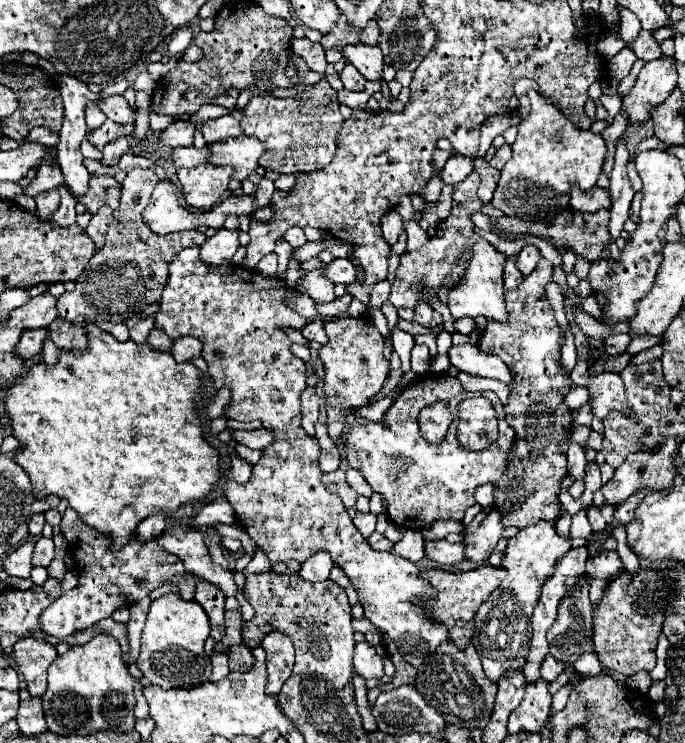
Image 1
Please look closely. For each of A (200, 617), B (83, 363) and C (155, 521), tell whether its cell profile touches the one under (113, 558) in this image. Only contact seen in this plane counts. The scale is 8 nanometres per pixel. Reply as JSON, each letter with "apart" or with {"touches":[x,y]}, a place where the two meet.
{"A":{"touches":[184,599]},"B":{"touches":[101,531]},"C":{"touches":[141,539]}}

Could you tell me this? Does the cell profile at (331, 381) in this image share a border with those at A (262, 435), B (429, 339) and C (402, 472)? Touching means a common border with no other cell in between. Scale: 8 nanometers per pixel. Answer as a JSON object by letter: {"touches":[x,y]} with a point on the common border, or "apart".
{"A":"apart","B":"apart","C":{"touches":[343,435]}}

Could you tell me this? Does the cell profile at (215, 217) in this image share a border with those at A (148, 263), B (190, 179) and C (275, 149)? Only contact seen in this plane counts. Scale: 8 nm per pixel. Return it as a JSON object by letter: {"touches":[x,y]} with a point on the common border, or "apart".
{"A":{"touches":[150,227]},"B":{"touches":[217,203]},"C":"apart"}

